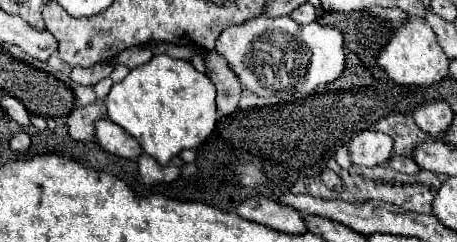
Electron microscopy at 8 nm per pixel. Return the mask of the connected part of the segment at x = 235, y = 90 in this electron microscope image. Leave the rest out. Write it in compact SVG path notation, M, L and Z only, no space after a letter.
M217 52L207 54L205 64L207 76L213 80L217 88L217 110L223 114L231 114L241 98L241 84L235 72L229 68L227 60L223 60L223 56L219 56Z

